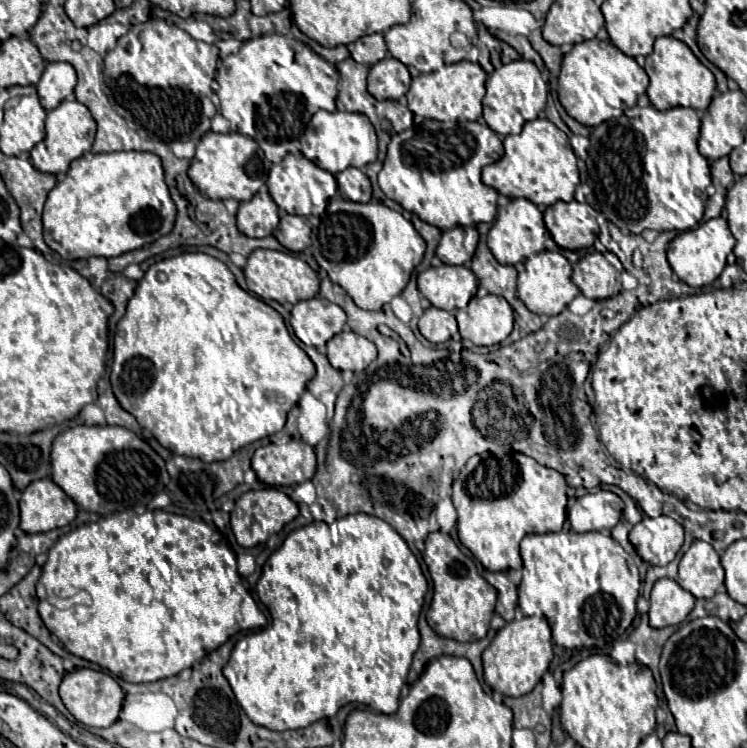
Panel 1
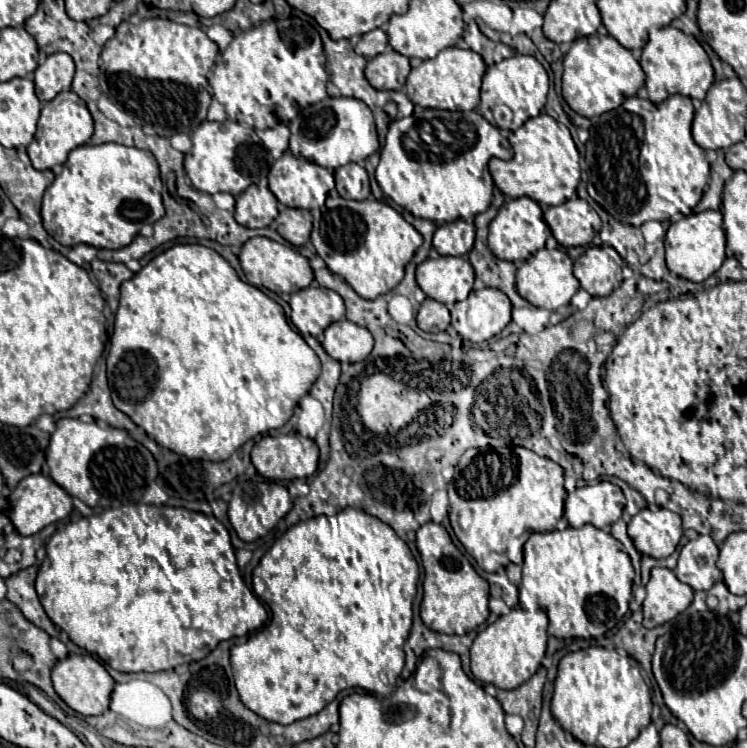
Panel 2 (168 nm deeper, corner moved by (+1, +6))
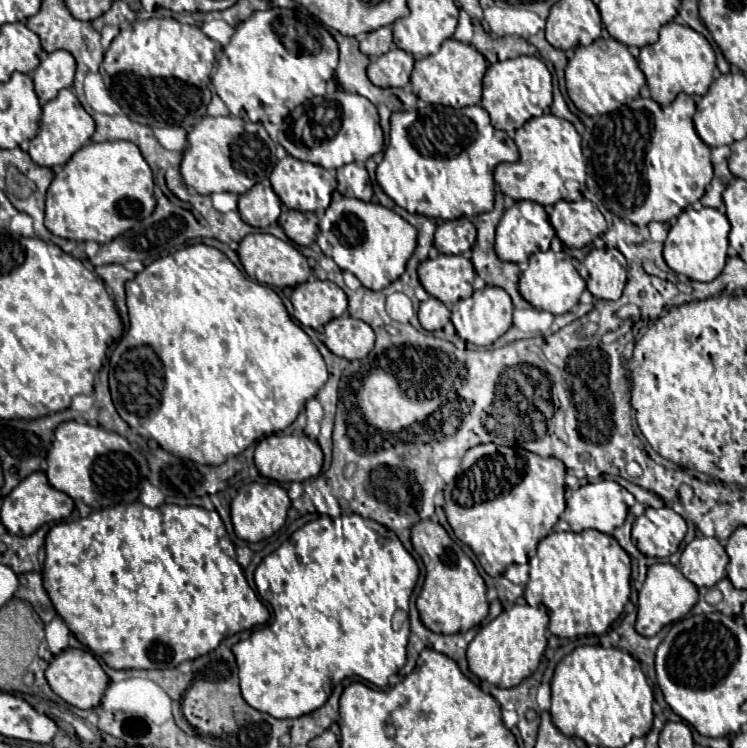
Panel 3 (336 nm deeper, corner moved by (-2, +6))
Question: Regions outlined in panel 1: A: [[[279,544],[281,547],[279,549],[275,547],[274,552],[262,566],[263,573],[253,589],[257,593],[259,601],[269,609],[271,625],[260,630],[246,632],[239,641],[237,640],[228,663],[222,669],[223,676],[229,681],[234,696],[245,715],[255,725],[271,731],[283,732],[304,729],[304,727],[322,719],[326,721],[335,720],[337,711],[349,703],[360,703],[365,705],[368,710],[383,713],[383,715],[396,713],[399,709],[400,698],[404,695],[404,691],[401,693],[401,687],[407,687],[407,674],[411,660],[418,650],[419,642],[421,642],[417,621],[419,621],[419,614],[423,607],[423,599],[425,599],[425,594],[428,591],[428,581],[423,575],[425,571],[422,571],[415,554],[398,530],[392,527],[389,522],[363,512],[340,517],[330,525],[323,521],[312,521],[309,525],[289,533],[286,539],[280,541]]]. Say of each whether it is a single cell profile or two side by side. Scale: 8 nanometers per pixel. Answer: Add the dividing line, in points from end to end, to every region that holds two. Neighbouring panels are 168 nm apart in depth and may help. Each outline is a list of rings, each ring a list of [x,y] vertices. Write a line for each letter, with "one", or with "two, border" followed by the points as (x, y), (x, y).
A: one

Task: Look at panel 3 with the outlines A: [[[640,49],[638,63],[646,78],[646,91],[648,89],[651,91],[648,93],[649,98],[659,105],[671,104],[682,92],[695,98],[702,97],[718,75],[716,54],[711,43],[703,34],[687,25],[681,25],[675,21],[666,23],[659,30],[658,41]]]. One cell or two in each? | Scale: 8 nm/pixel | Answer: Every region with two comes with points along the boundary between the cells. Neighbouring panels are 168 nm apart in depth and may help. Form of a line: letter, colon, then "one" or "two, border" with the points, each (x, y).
A: one

